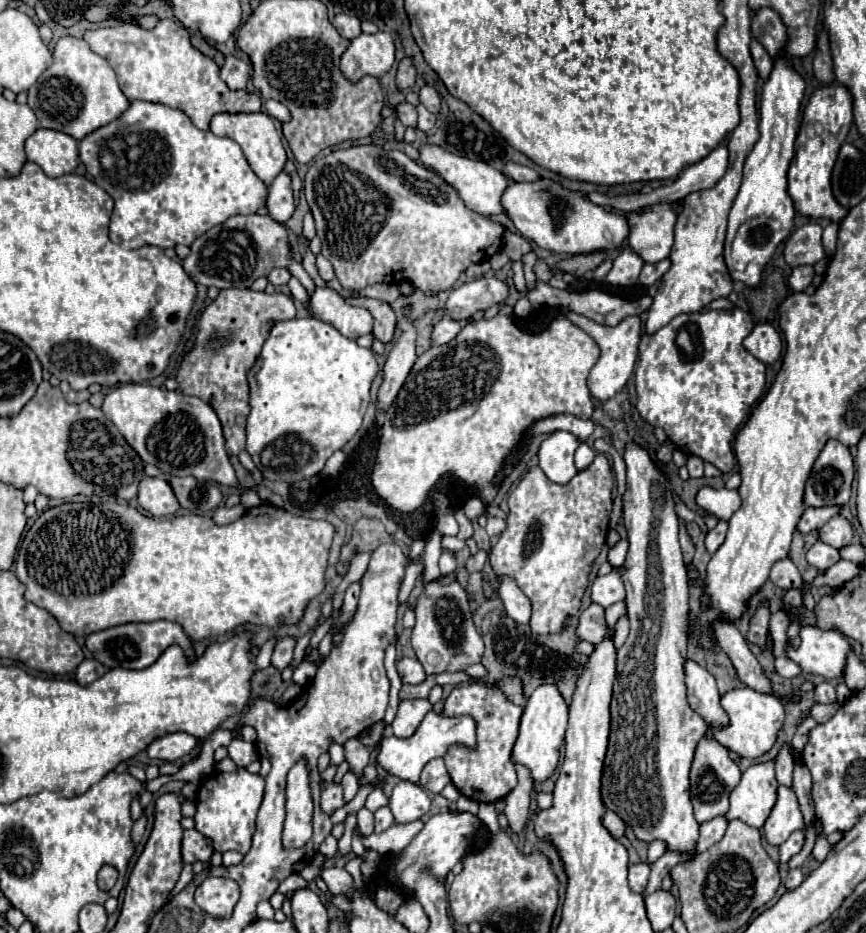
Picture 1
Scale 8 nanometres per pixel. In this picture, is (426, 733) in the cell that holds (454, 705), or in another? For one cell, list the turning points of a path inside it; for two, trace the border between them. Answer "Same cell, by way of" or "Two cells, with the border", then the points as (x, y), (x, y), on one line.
Two cells, with the border (442, 713), (445, 716), (469, 715), (476, 722), (476, 748), (469, 750), (464, 746), (456, 745), (447, 752), (444, 758)

